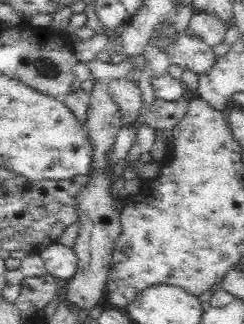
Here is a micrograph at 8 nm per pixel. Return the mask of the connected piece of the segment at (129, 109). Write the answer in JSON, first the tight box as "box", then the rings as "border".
{"box":[108,78,143,127],"border":[[[125,78],[113,79],[108,84],[109,95],[121,113],[121,127],[134,127],[143,109],[140,88]]]}

